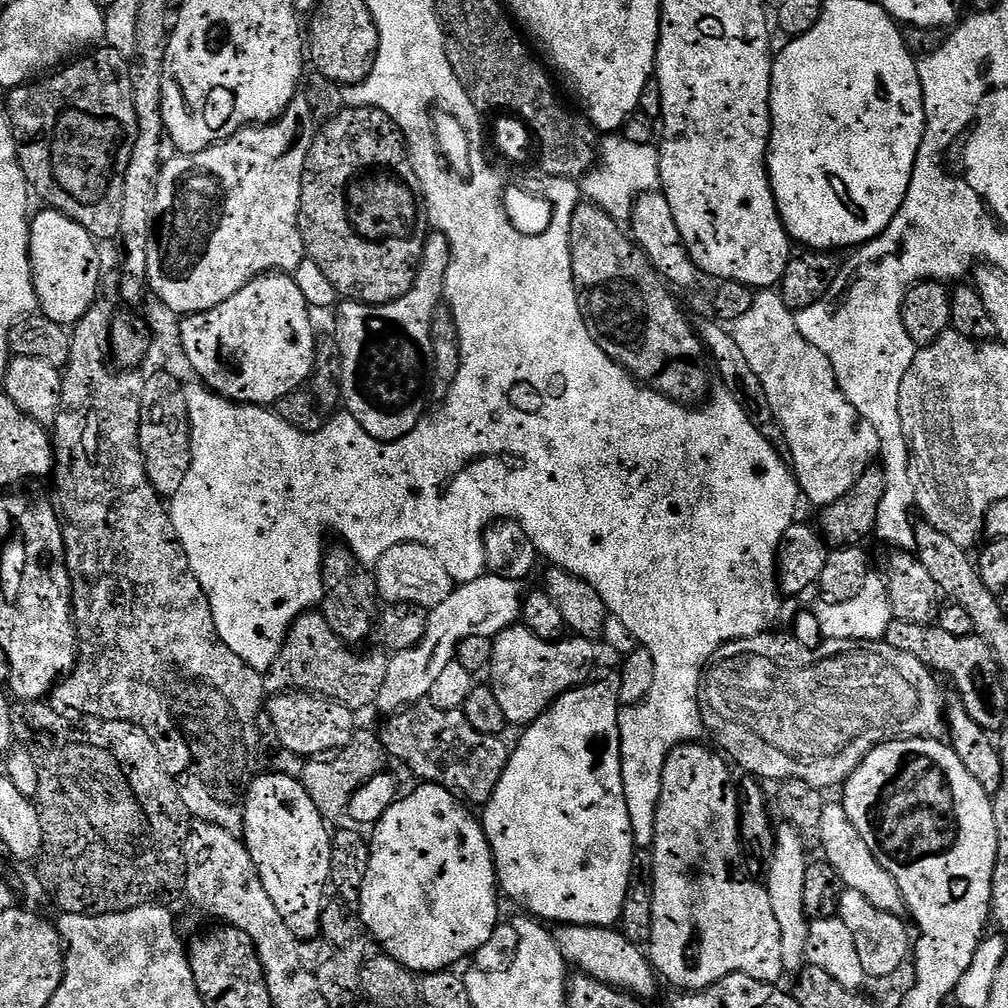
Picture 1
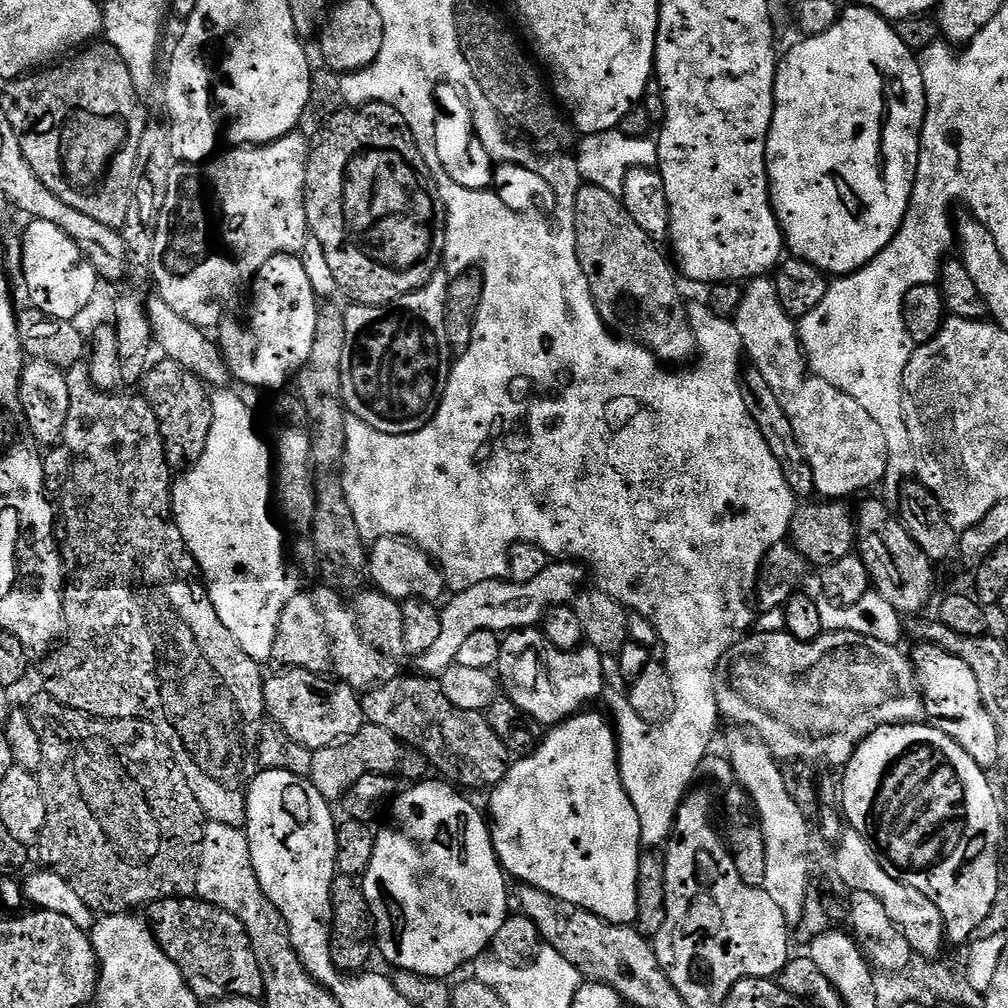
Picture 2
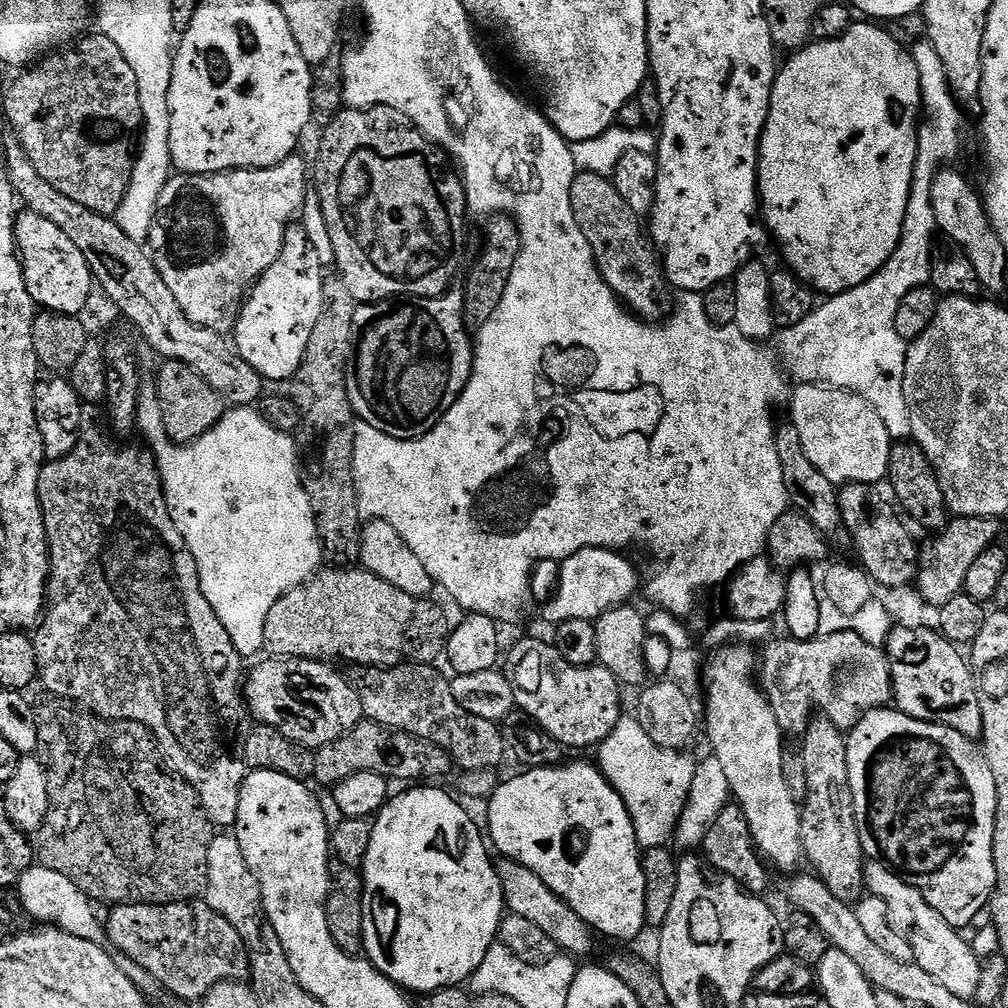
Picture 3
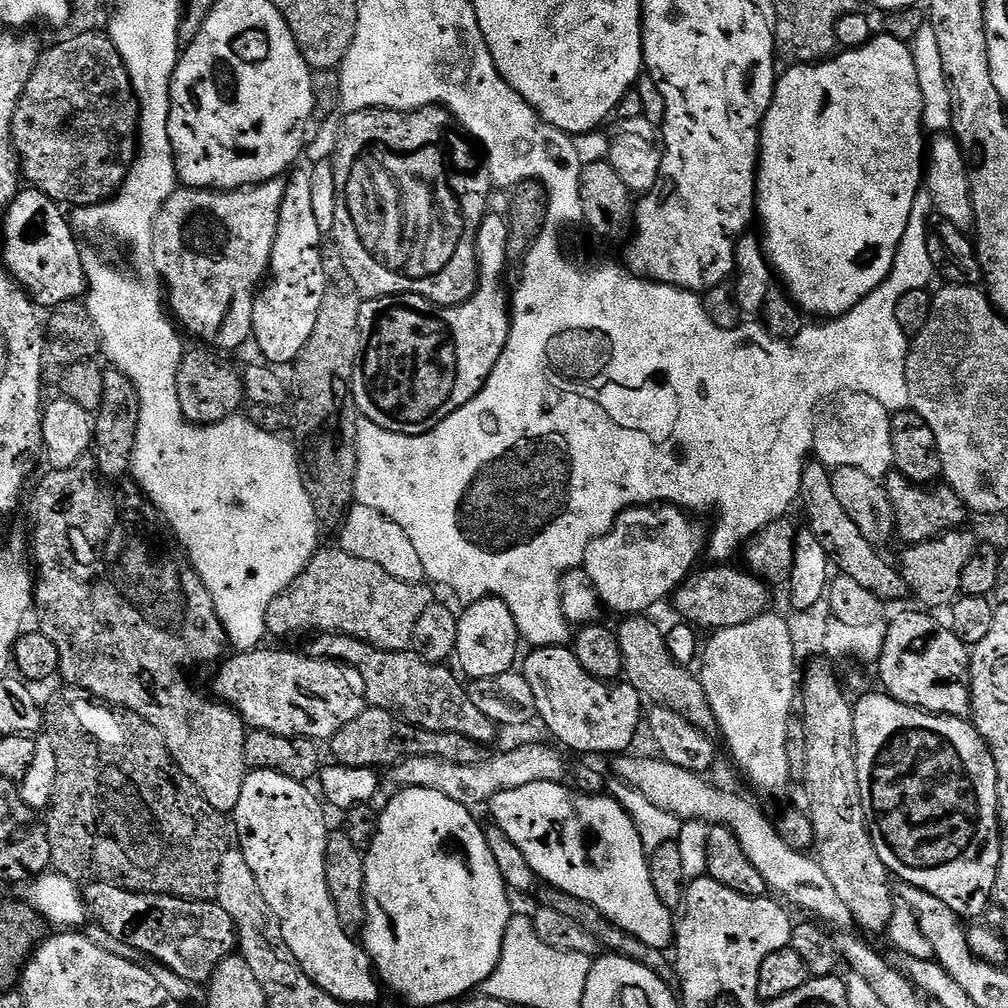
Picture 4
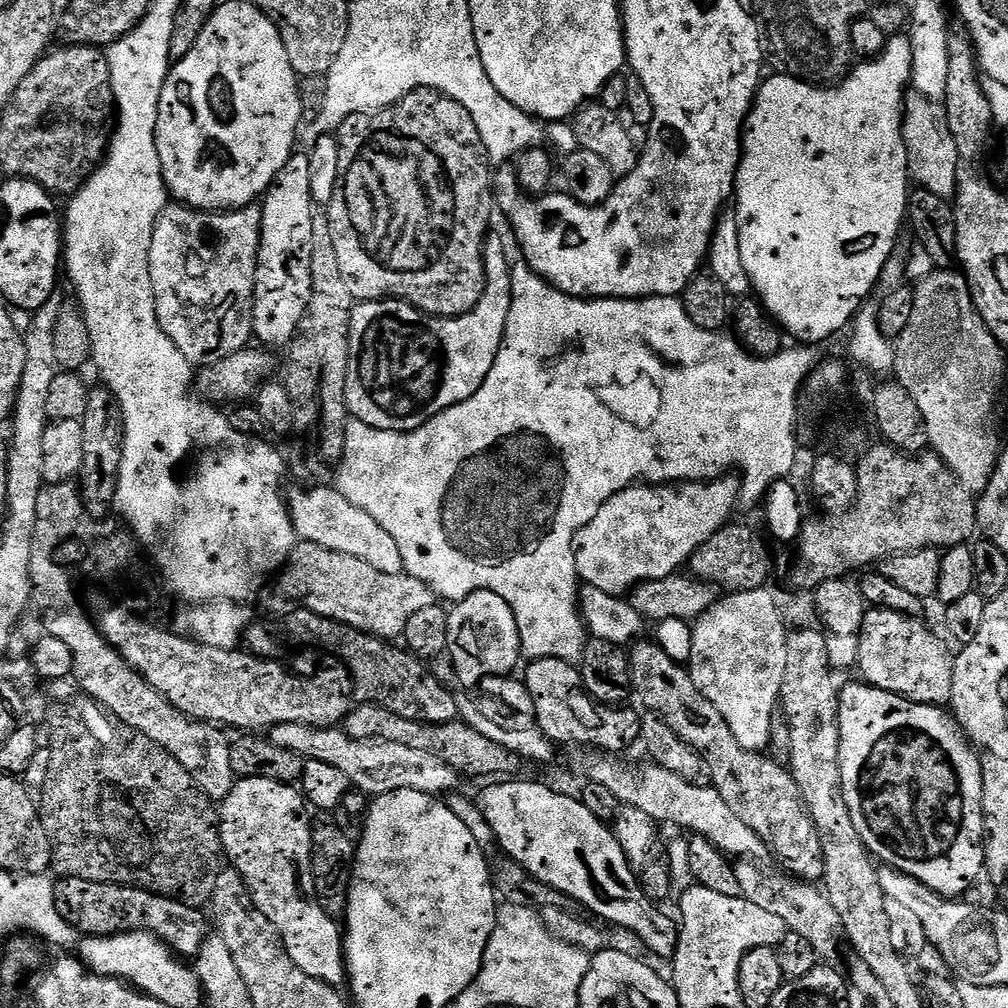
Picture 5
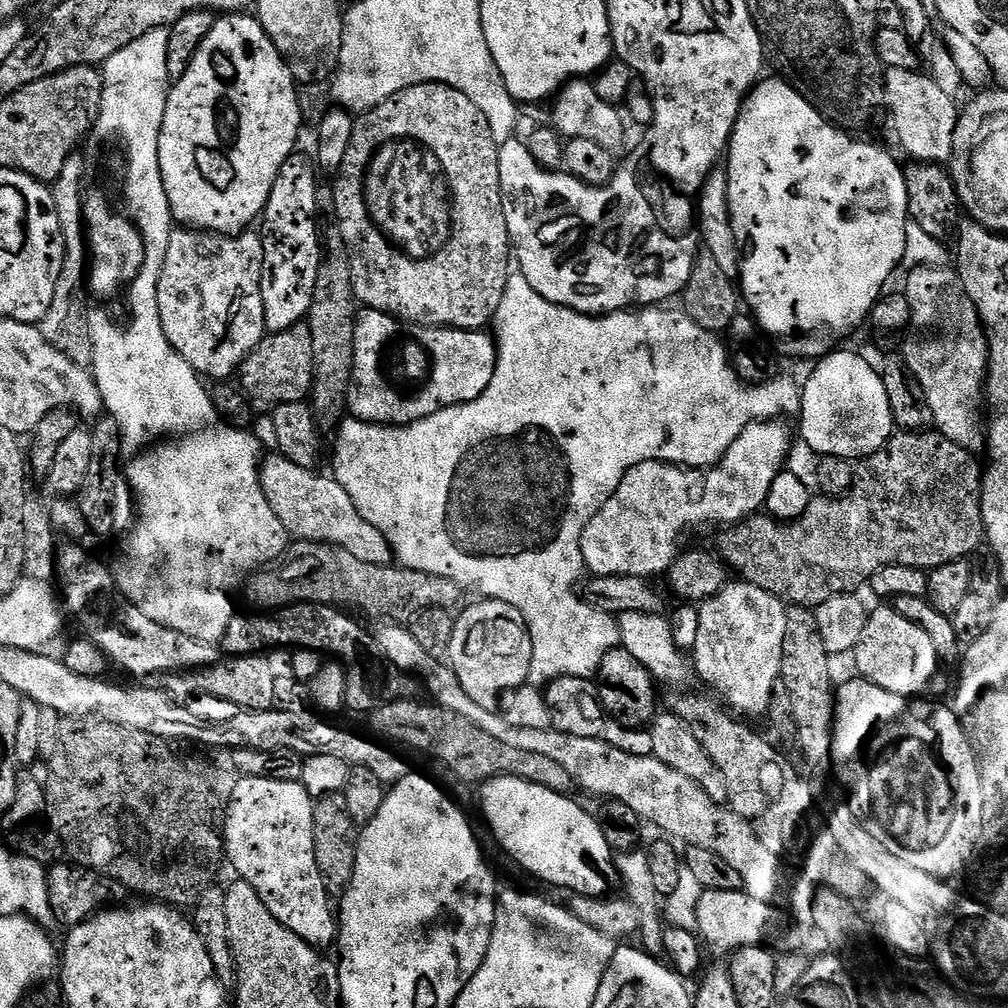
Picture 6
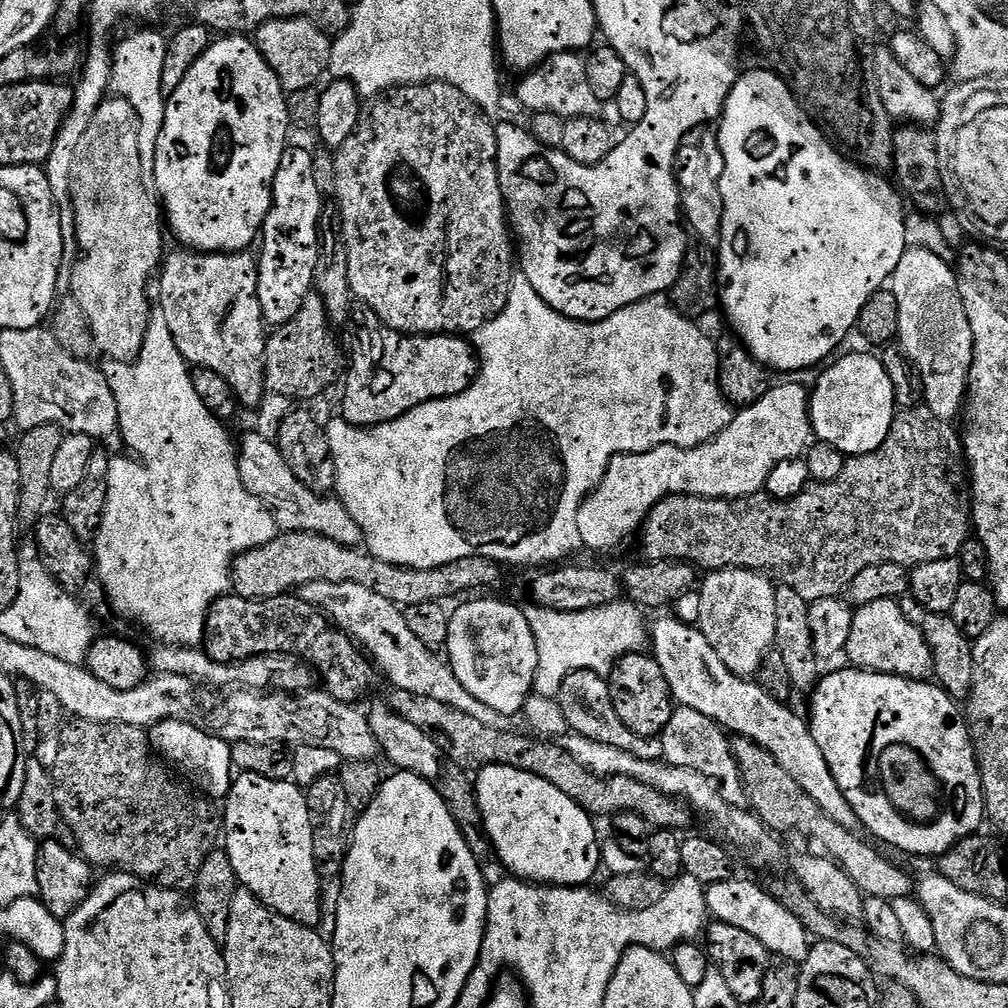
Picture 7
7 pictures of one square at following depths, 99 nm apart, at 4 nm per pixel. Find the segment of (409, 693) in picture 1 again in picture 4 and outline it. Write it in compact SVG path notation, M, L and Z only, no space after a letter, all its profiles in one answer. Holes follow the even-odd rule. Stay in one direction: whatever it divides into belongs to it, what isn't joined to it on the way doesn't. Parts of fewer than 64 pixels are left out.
M671 504L628 508L617 516L604 536L586 545L582 552L582 572L607 611L609 608L612 612L624 612L622 614L647 613L647 608L654 607L659 600L667 601L677 585L688 577L697 563L696 554L702 550L702 540L700 544L700 532L695 522L687 518L692 519Z

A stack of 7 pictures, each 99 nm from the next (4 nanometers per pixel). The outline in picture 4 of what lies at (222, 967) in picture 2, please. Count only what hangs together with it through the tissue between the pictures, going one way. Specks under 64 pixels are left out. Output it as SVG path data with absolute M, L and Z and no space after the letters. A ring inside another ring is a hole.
M89 883L83 889L82 895L91 919L96 919L97 926L110 939L117 940L118 943L125 944L136 952L141 952L142 955L148 956L149 961L156 961L168 967L179 978L188 980L192 986L203 985L212 976L213 970L224 959L233 955L233 926L228 916L215 903L183 900L177 896L159 896L149 892L128 892L124 888L115 888L112 884Z

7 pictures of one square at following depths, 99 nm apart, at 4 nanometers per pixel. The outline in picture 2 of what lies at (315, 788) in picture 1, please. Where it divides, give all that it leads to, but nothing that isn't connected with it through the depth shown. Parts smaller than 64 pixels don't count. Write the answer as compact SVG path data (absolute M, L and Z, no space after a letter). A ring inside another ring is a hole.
M365 723L360 732L351 736L349 740L313 751L310 779L318 794L322 794L322 798L329 802L340 802L354 786L354 782L358 782L358 778L378 774L399 778L401 781L404 779L408 780L407 782L420 782L429 772L428 759L421 752L403 744L394 734L390 734L390 730L382 730L382 726Z

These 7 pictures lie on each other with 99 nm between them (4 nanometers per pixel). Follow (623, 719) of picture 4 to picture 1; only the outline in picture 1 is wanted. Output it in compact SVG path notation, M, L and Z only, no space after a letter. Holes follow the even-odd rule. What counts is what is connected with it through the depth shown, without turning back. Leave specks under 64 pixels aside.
M513 626L492 640L490 684L496 691L509 725L533 724L562 694L580 687L592 676L592 667L596 664L593 641L588 638L572 639L576 640L565 638L553 642L535 636L527 626Z

